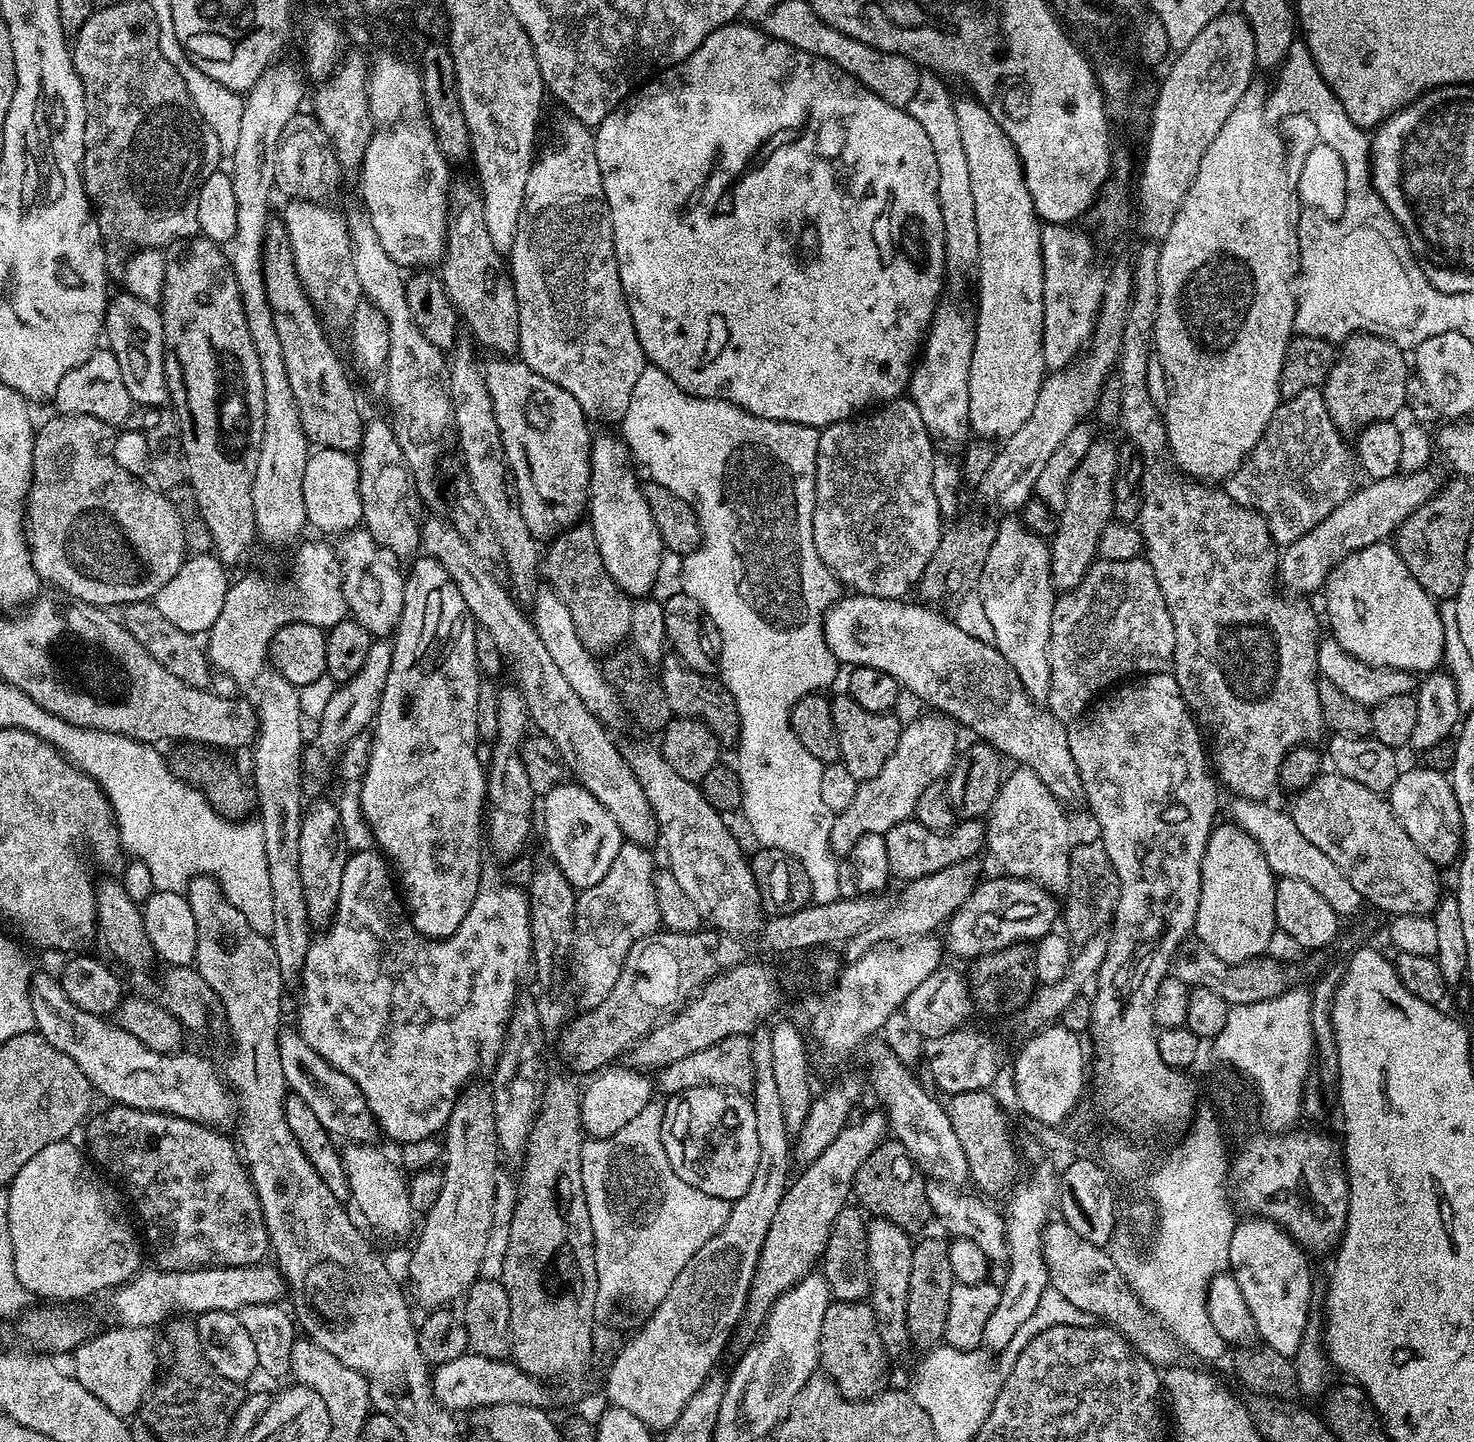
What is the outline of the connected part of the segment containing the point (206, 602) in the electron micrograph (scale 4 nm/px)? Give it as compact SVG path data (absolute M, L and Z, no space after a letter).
M196 554L193 558L185 559L184 565L158 590L154 598L159 610L169 621L174 622L179 630L191 632L193 634L207 633L212 623L218 618L222 611L222 602L226 598L226 590L230 583L230 576L227 576L225 565L212 554Z

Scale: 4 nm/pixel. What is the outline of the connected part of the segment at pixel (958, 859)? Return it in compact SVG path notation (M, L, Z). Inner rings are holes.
M916 819L903 820L884 833L886 855L893 877L900 882L926 878L943 868L971 861L986 844L986 824L983 819L960 820L951 832L935 832Z

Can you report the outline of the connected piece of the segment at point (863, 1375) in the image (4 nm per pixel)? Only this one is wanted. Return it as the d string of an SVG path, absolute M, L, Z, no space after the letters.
M831 1301L822 1320L822 1334L819 1336L819 1367L838 1386L840 1395L845 1400L873 1400L889 1387L888 1363L890 1357L882 1346L882 1338L878 1335L877 1318L872 1307L865 1301L846 1303L844 1301Z

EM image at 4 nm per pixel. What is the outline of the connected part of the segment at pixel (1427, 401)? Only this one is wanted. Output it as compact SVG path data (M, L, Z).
M1358 332L1355 336L1349 336L1347 340L1343 341L1336 357L1336 364L1330 370L1330 374L1322 385L1326 410L1330 414L1334 426L1339 428L1341 433L1349 434L1348 432L1352 432L1351 434L1356 434L1368 424L1396 418L1396 415L1400 412L1400 407L1404 404L1404 400L1408 403L1409 410L1412 411L1411 419L1413 421L1428 422L1424 420L1439 421L1441 419L1438 406L1426 390L1426 382L1422 382L1420 377L1415 374L1410 375L1409 361L1407 364L1400 352L1403 352L1401 345L1386 339L1385 336L1373 336L1371 332Z

